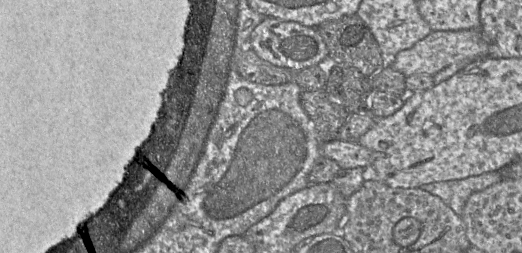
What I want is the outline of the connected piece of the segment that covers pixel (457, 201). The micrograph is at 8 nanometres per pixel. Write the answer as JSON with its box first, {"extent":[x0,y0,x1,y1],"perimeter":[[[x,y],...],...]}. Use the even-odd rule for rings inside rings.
{"extent":[420,171,503,217],"perimeter":[[[493,171],[464,179],[424,184],[420,188],[438,196],[461,217],[466,202],[473,193],[482,191],[501,181],[503,181],[501,171]]]}

